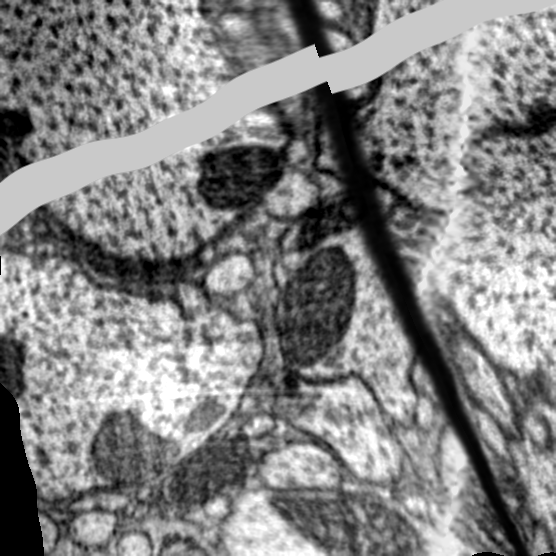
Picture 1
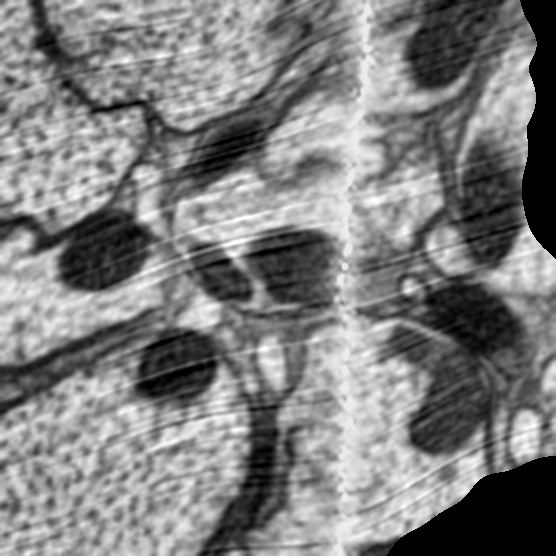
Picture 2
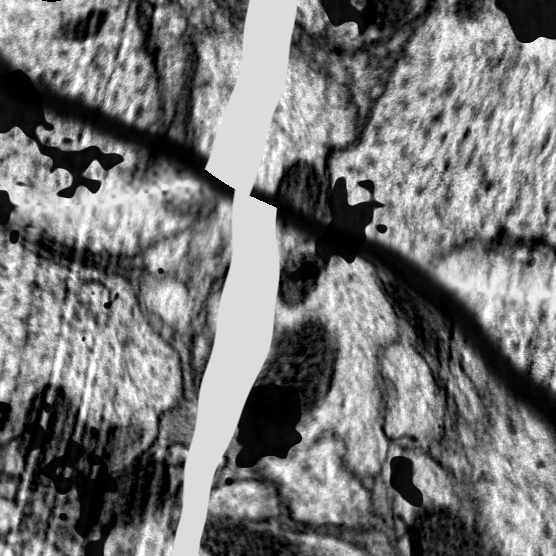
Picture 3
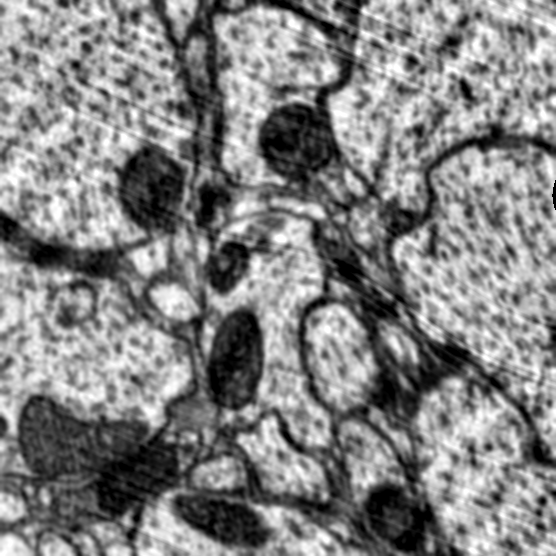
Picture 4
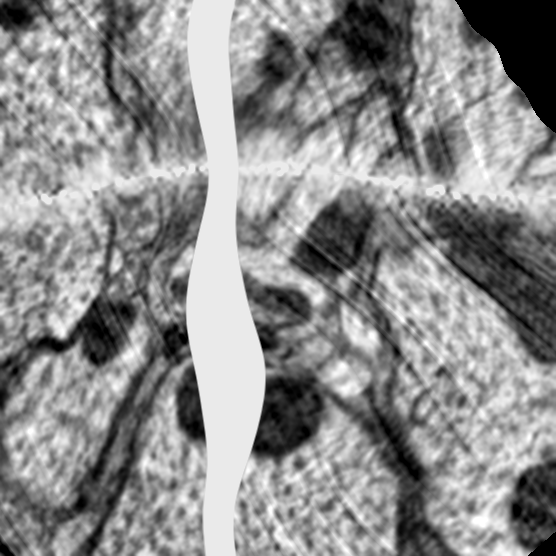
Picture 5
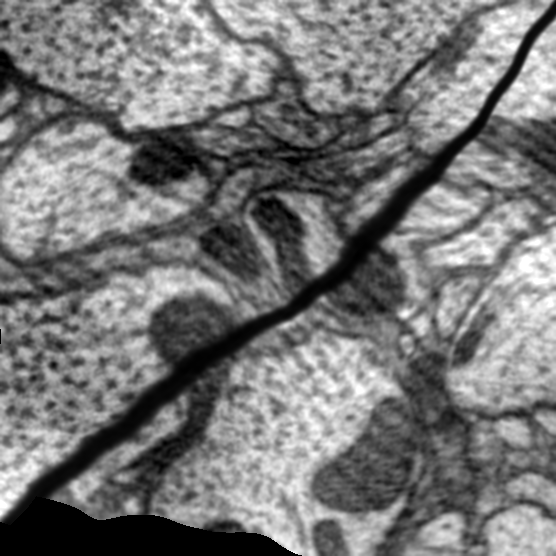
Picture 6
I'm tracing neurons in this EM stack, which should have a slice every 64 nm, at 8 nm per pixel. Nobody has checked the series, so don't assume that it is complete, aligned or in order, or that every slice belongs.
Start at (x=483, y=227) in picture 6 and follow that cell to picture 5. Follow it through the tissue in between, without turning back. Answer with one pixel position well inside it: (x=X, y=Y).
(x=376, y=138)

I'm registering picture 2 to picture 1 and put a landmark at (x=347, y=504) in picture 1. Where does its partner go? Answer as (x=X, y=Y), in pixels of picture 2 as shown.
(x=472, y=215)

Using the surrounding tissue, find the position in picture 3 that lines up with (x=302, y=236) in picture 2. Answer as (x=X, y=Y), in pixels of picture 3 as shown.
(x=333, y=366)

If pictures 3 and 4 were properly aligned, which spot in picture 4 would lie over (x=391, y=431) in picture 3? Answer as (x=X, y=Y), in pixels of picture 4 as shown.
(x=329, y=401)

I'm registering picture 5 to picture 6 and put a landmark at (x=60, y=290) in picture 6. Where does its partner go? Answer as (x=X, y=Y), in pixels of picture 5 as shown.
(x=119, y=489)

